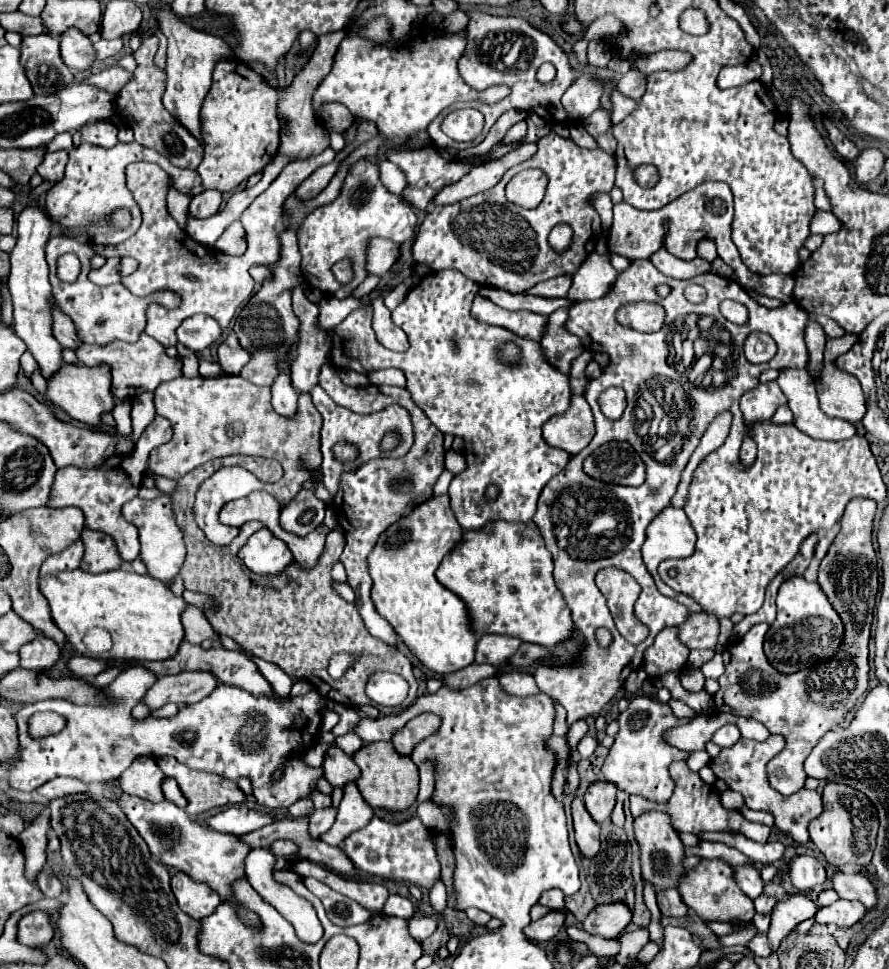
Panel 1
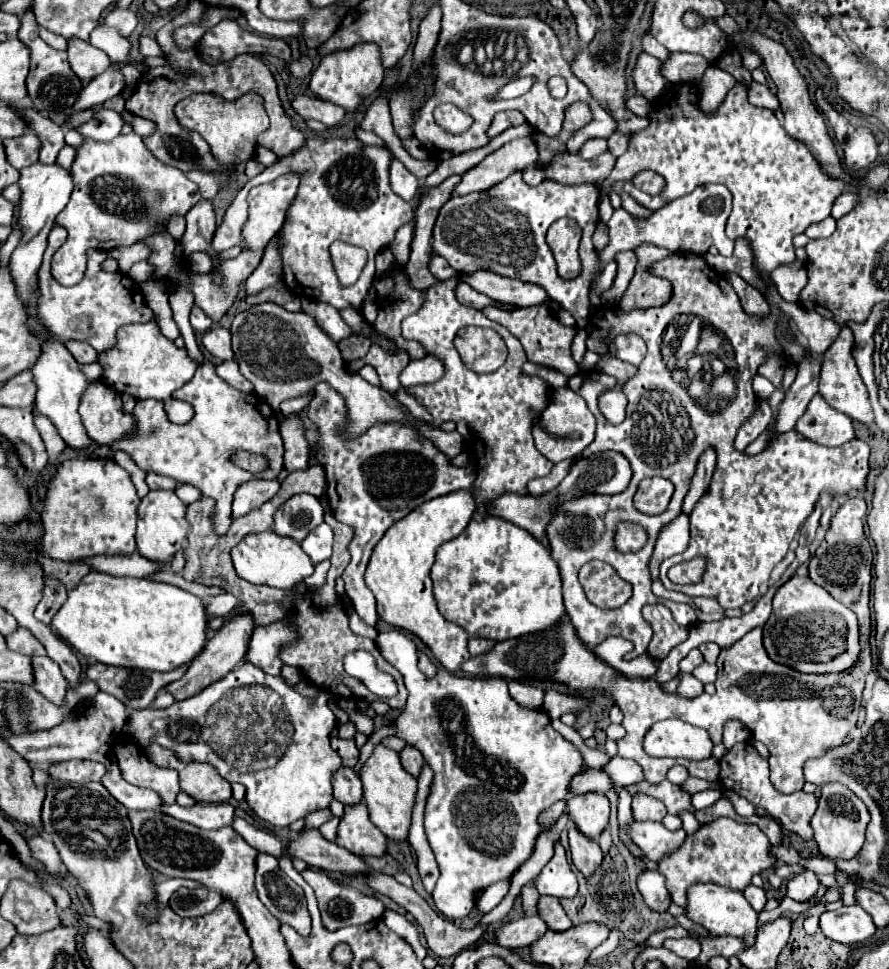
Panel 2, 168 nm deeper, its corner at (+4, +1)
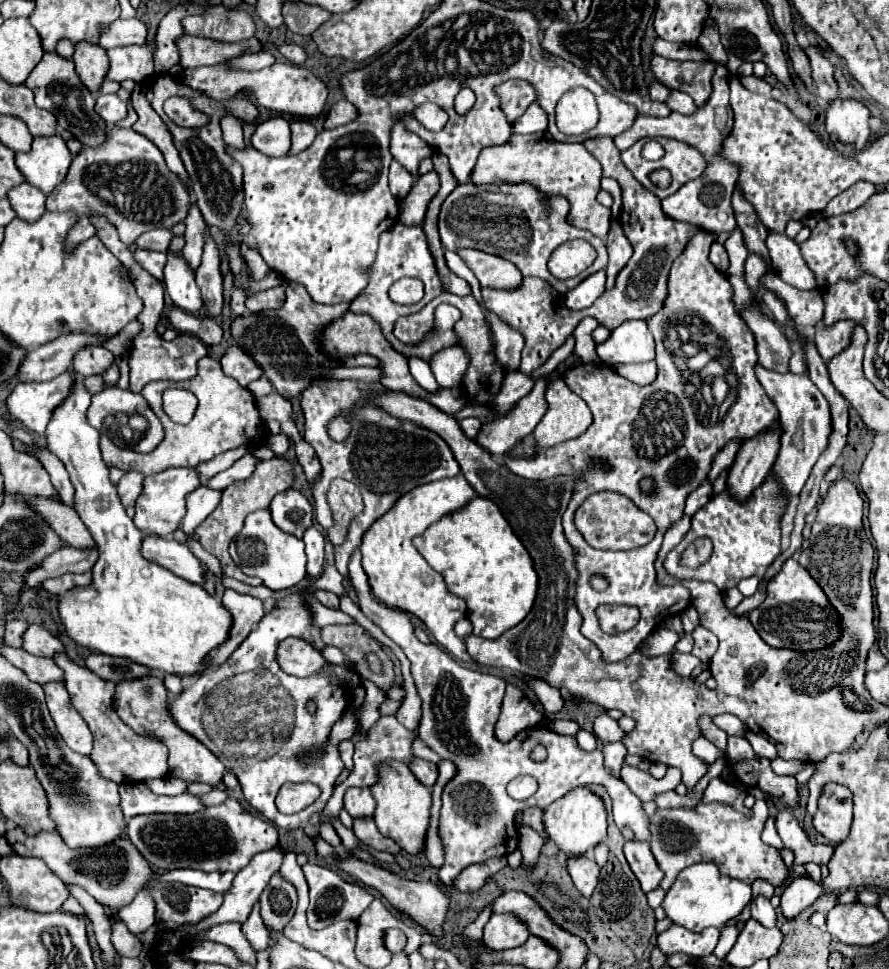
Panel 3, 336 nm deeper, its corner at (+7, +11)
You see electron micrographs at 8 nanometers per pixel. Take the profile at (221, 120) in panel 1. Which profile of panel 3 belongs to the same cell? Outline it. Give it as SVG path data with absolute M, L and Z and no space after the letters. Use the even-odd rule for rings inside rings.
M172 96L164 102L164 112L166 116L180 124L180 126L188 126L188 128L202 128L210 122L210 116L196 110L190 102L190 98L184 98L184 96Z

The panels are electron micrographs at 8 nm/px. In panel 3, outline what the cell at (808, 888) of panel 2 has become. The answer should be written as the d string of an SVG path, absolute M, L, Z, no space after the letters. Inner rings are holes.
M808 876L794 878L782 892L782 914L786 918L796 918L806 906L810 906L822 894L822 886Z

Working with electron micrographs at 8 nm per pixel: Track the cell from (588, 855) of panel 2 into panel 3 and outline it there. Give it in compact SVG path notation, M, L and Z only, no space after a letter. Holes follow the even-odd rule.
M580 854L580 856L570 856L568 860L568 872L576 884L576 888L590 898L596 882L598 882L598 874L600 874L600 866L588 856L588 854Z

